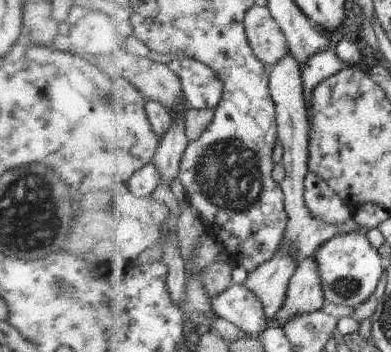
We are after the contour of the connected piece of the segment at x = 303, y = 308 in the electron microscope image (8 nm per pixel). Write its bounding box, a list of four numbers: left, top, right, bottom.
[278,255,328,329]

